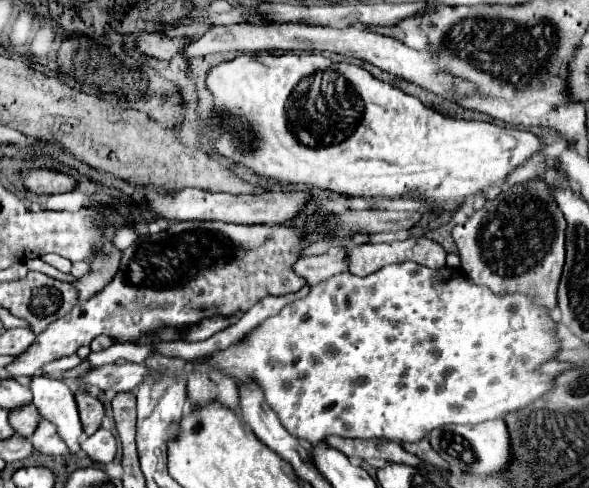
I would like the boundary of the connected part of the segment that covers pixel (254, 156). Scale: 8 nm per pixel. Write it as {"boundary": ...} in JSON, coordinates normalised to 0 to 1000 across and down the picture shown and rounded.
{"boundary":[[[486,109],[486,113],[407,113],[397,125],[387,129],[374,129],[367,133],[353,162],[353,182],[363,191],[363,207],[367,219],[377,227],[384,227],[384,256],[380,268],[367,281],[363,297],[367,309],[387,326],[394,326],[404,338],[421,342],[428,355],[441,359],[441,363],[455,363],[455,367],[469,367],[469,371],[492,371],[492,375],[513,375],[513,379],[526,379],[526,383],[543,383],[543,387],[557,387],[567,395],[584,395],[584,400],[611,400],[611,404],[686,404],[689,395],[720,404],[727,412],[733,412],[737,428],[747,428],[747,412],[767,412],[774,424],[781,424],[788,416],[791,404],[798,404],[801,395],[829,383],[829,379],[842,379],[852,375],[859,367],[859,359],[886,338],[900,318],[907,318],[917,305],[917,289],[910,277],[903,277],[900,268],[890,264],[869,264],[869,260],[849,260],[839,252],[822,252],[822,248],[788,248],[788,244],[771,244],[771,240],[757,240],[744,227],[733,227],[727,219],[720,219],[706,199],[696,199],[689,191],[683,191],[679,182],[666,178],[662,170],[649,170],[642,162],[635,162],[621,141],[594,133],[594,129],[564,129],[560,121],[553,121],[543,109]]]}

